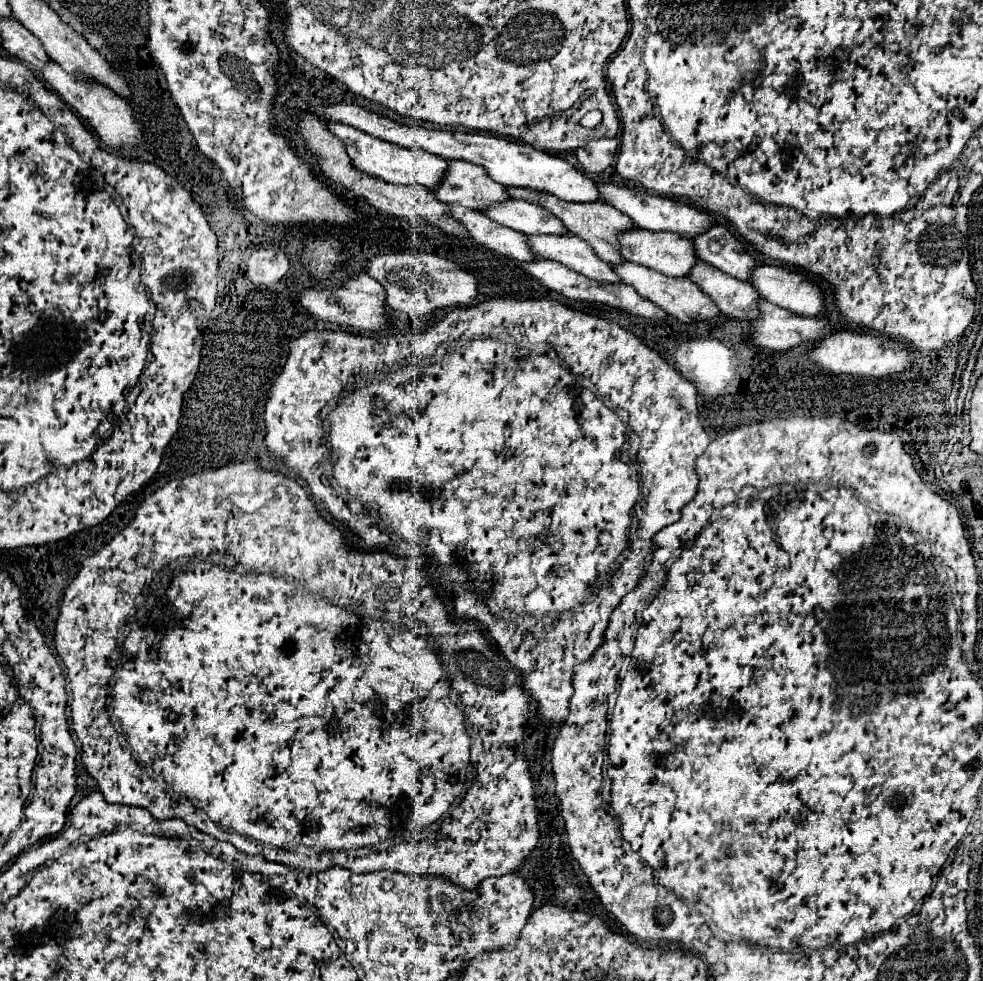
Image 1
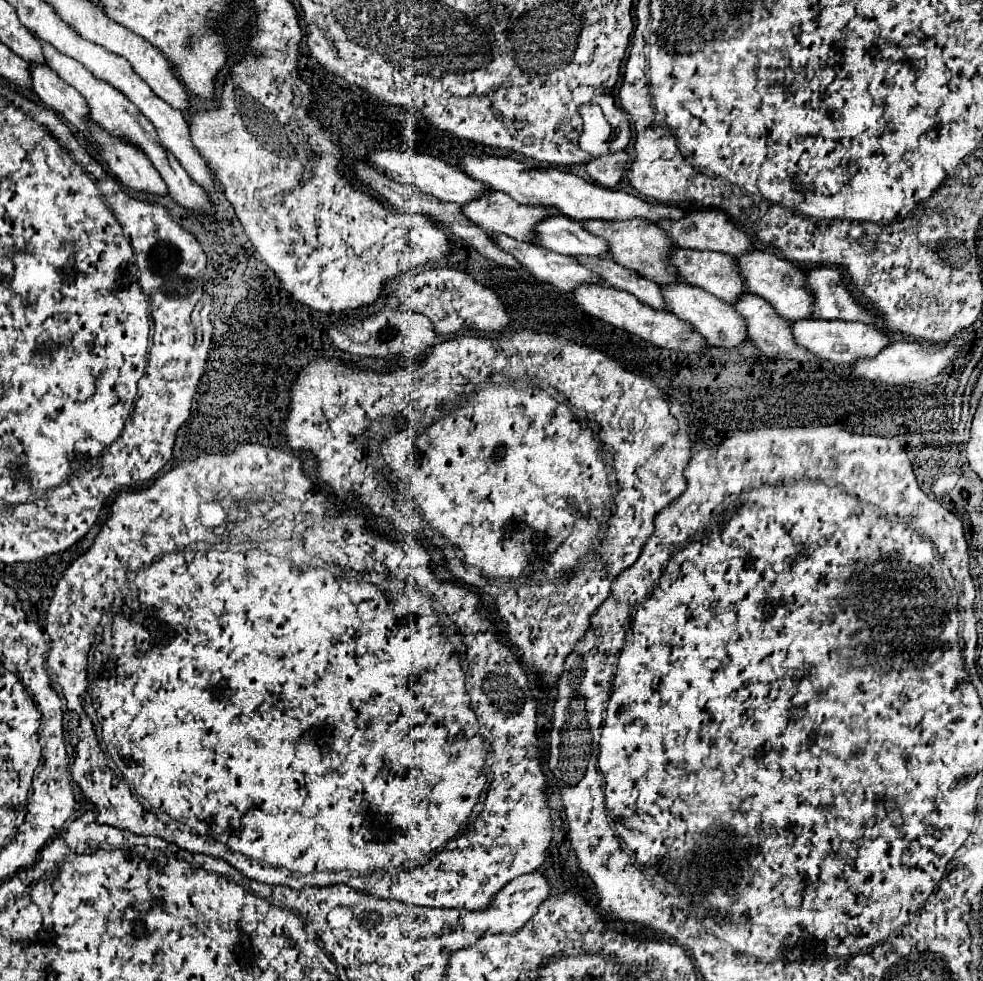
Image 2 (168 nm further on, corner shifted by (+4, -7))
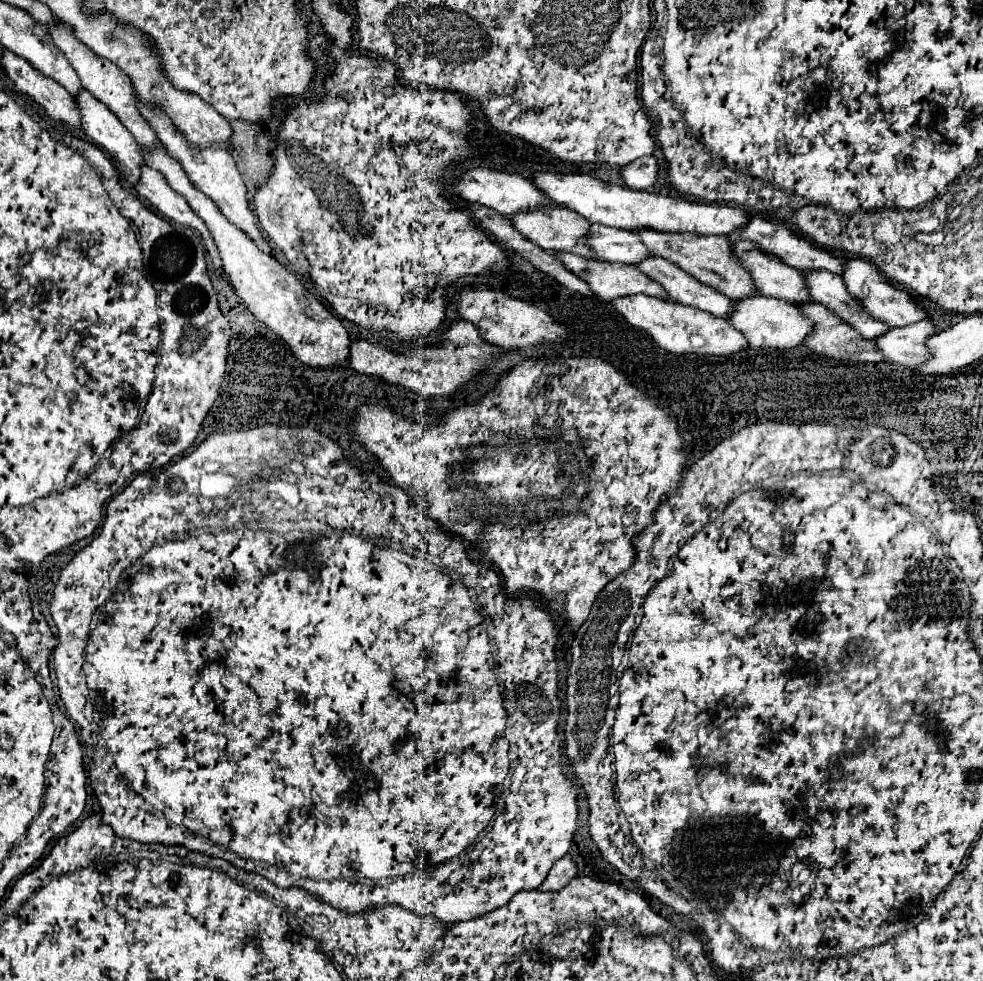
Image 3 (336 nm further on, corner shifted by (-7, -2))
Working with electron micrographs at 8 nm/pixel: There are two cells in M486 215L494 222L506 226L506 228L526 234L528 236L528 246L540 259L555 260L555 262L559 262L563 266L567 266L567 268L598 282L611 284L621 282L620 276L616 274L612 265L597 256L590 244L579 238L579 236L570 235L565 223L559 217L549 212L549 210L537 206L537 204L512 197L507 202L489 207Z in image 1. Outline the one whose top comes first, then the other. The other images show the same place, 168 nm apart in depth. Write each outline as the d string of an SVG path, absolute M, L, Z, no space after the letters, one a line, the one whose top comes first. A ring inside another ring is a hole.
M511 198L486 211L488 218L506 228L522 232L526 236L570 235L562 220L556 215L526 200Z
M528 236L528 246L540 259L551 259L598 282L617 283L621 278L612 265L603 261L579 236Z

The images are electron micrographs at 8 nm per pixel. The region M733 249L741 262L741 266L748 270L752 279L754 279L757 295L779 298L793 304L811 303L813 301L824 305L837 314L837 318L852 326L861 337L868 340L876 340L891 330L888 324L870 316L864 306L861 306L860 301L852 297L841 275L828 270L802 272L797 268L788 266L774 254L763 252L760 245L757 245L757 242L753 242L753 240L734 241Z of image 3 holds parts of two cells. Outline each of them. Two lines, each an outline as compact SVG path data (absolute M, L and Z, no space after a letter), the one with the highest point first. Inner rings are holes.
M753 240L734 241L734 252L756 284L757 295L779 298L793 304L811 303L808 287L805 287L804 275L801 270L788 266L780 258L763 252L760 245Z
M828 270L803 271L811 301L826 306L863 338L876 340L891 330L888 324L870 316L860 301L852 297L841 275Z

